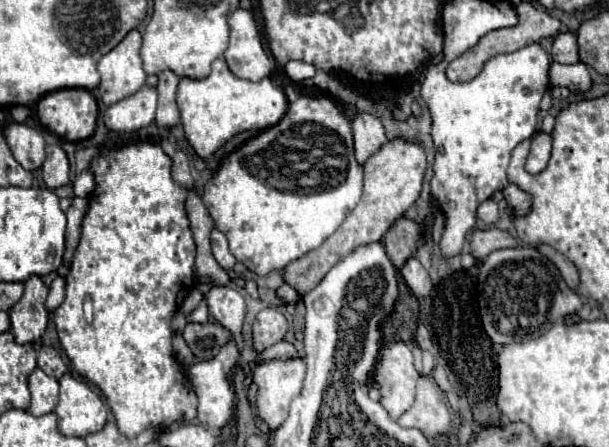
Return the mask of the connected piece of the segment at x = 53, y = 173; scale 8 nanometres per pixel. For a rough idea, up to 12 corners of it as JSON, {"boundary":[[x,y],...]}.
{"boundary":[[47,144],[41,170],[49,188],[69,182],[69,160],[59,144]]}

